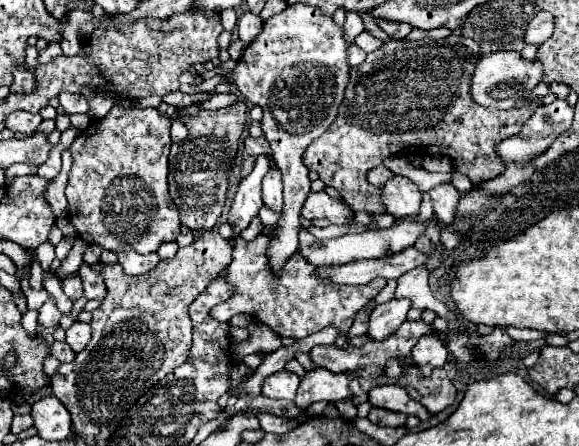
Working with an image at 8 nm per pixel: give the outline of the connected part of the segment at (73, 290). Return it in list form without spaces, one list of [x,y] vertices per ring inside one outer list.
[[[76,276],[76,278],[68,278],[68,280],[64,280],[62,282],[62,290],[64,290],[64,294],[72,300],[72,302],[76,302],[78,298],[82,298],[82,280]]]

